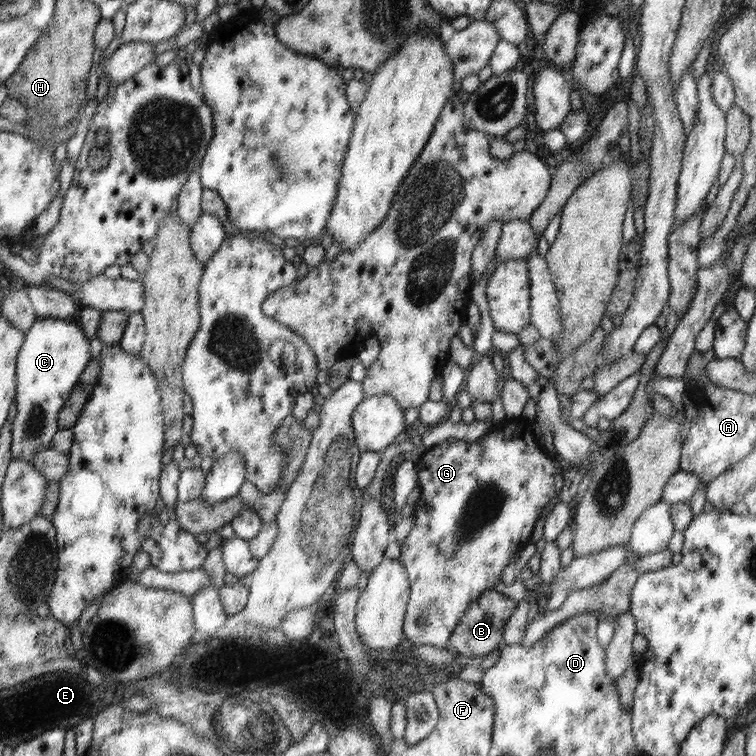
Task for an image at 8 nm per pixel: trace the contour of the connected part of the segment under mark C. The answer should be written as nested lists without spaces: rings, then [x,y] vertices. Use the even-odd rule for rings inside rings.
[[[55,318],[37,319],[28,330],[28,340],[24,348],[20,347],[20,396],[16,396],[16,408],[9,421],[11,425],[11,455],[14,459],[31,461],[36,451],[52,446],[52,437],[59,431],[59,414],[63,410],[68,396],[75,390],[86,364],[90,363],[87,334],[74,322],[55,320]]]

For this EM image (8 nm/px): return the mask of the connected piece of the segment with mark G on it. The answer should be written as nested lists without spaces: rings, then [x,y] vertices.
[[[506,418],[474,442],[445,441],[432,445],[416,460],[420,497],[414,504],[414,526],[400,542],[399,557],[411,580],[403,631],[412,647],[430,645],[444,649],[471,602],[494,588],[504,566],[528,544],[538,520],[536,504],[538,510],[544,508],[562,488],[562,476],[558,476],[558,470],[552,470],[552,460],[540,448],[534,448],[528,430],[530,426],[524,426],[521,419]]]

